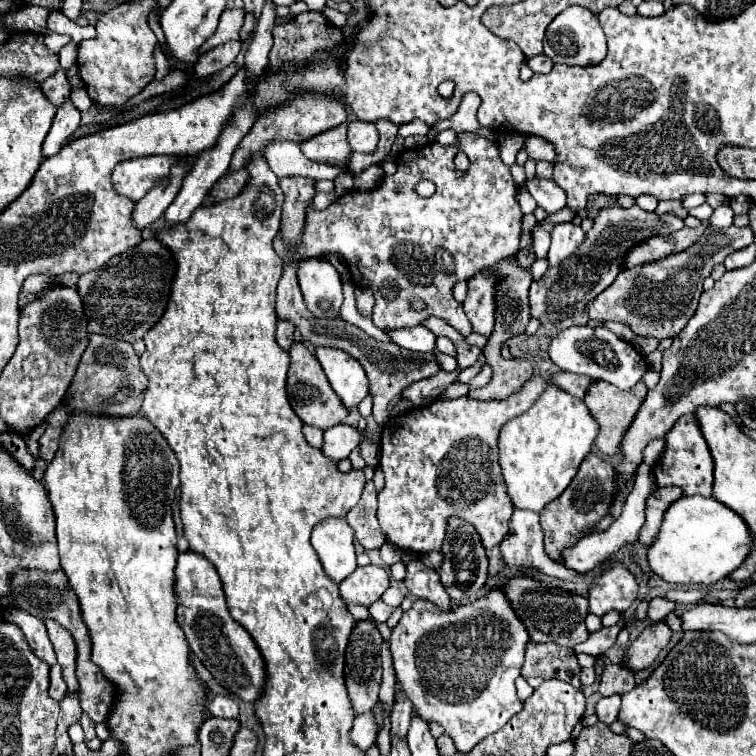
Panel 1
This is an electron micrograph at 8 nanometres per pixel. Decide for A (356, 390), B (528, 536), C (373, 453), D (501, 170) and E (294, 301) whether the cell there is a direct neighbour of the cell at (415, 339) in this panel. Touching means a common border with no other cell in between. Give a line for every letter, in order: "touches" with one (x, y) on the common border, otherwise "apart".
A: apart
B: apart
C: apart
D: touches (403, 327)
E: touches (410, 350)

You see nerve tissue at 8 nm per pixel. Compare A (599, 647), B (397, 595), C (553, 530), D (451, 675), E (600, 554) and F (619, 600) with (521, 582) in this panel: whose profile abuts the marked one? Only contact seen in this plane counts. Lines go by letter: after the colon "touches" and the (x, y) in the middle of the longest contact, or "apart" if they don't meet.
A: touches (582, 641)
B: apart
C: apart
D: touches (516, 612)
E: apart
F: touches (587, 605)

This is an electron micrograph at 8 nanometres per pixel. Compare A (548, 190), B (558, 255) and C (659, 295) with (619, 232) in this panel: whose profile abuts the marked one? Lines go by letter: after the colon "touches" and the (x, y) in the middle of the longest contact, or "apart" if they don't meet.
A: apart
B: touches (571, 254)
C: touches (605, 288)

